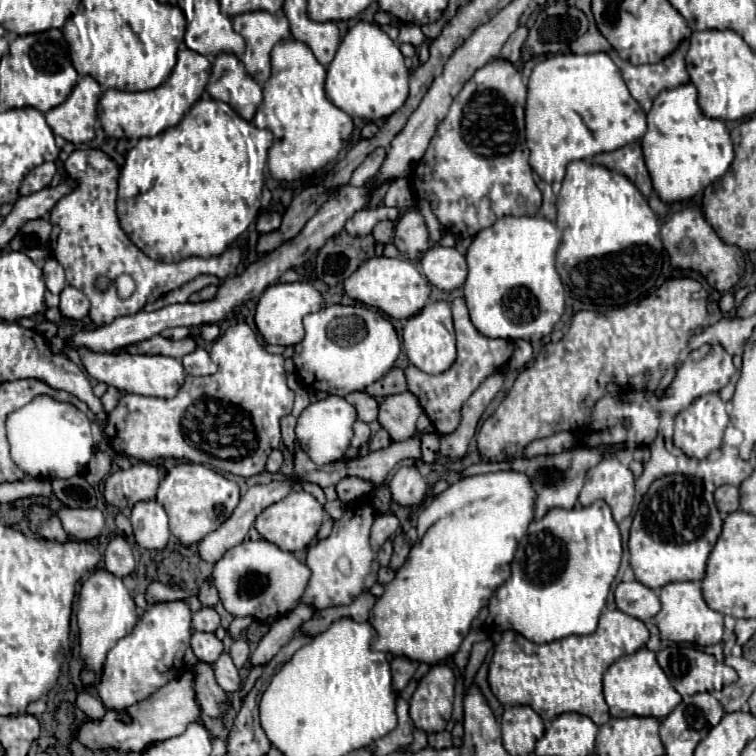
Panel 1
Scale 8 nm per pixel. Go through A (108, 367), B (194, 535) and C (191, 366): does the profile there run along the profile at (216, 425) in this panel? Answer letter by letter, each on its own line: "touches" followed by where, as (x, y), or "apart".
A: touches (157, 396)
B: touches (201, 464)
C: touches (207, 374)

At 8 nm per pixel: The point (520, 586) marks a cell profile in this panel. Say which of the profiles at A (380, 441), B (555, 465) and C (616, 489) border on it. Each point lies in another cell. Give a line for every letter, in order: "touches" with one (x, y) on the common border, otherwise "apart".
A: apart
B: touches (553, 508)
C: touches (604, 502)

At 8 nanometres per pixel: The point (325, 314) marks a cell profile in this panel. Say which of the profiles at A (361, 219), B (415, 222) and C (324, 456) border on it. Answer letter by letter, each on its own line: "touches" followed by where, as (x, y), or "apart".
A: apart
B: apart
C: touches (335, 394)

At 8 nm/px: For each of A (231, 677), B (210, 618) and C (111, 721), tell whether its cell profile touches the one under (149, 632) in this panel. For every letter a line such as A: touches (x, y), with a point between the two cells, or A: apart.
A: apart
B: touches (191, 621)
C: touches (143, 700)

